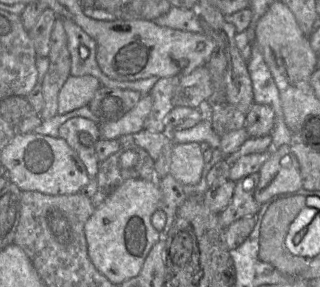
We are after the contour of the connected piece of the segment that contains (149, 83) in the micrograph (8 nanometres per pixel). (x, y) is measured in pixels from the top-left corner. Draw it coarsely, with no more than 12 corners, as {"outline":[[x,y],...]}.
{"outline":[[62,18],[68,38],[71,75],[92,75],[107,88],[149,94],[159,77],[119,81],[96,60],[96,42]]}

